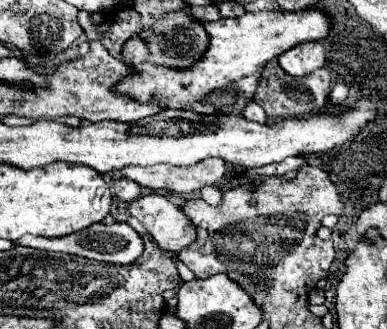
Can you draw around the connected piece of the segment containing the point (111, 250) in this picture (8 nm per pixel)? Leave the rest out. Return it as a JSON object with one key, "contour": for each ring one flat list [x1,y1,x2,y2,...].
{"contour":[[100,222,100,224,88,226,88,230,80,230,76,234,68,234,64,238,36,238,36,236,28,234,28,236,20,238,16,244,38,248,38,250,50,250,50,252,66,252,66,254,84,256,84,258,92,258,98,262,110,262,110,264,132,264,144,252,142,236,126,222,116,222,112,226,106,226]]}

